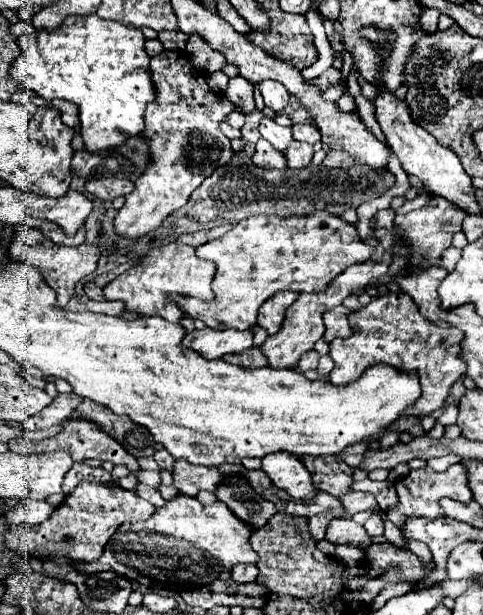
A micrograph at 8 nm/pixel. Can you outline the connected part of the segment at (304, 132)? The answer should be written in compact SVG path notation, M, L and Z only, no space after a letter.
M294 124L292 126L292 132L294 132L294 140L300 140L300 142L308 142L308 144L318 144L322 134L318 132L318 128L310 126L310 124Z

